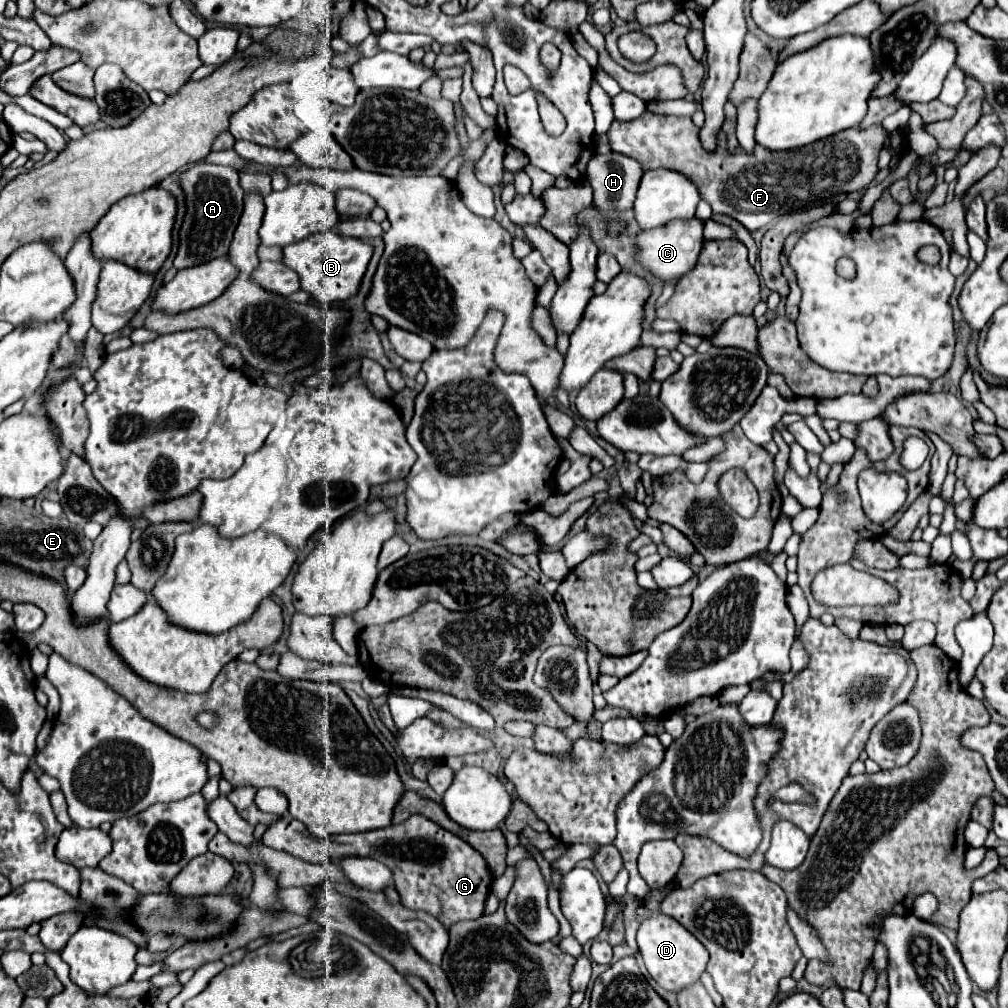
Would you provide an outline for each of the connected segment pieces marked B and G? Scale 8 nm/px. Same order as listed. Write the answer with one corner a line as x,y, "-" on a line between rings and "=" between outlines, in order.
327,231
307,237
305,241
287,245
283,249
283,263
299,273
303,291
311,293
321,303
331,305
335,301
345,301
357,293
371,255
373,255
373,245
369,241
345,237
337,231
=
285,815
265,831
263,843
277,851
291,853
307,863
329,863
339,857
369,857
381,861
393,871
401,903
407,909
425,911
437,917
437,921
445,927
451,927
457,921
481,917
489,897
489,887
493,883
487,861
481,859
469,843
423,815
413,815
399,825
389,825
379,831
333,835
327,839
313,837
301,821

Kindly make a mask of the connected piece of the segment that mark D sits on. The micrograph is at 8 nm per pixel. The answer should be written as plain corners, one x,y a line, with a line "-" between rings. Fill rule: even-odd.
657,913
641,923
637,931
637,945
651,977
663,989
669,989
669,991
681,991
683,987
695,983
705,971
705,965
709,961
709,953
697,941
697,937
685,931
685,927
677,925
677,921
673,921
671,917
665,917
665,913

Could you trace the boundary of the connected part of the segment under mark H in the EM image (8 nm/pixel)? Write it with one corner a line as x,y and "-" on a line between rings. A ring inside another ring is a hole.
595,153
595,157
589,161
587,165
587,181
593,187
593,207
599,213
613,213
613,211
627,211
633,207
635,201
635,193
639,187
639,179
641,179
641,165
625,155
619,153
607,153
607,155
599,155

